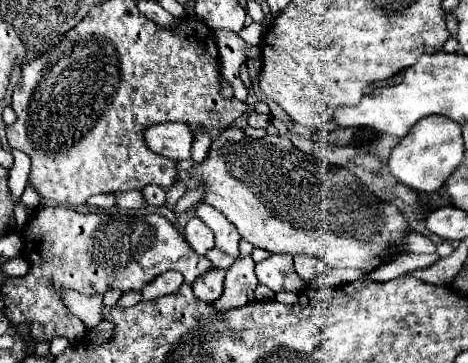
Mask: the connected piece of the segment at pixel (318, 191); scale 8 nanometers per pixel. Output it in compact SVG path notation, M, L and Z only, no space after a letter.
M226 129L216 141L212 141L206 161L196 165L192 175L208 187L204 201L216 207L238 229L244 241L266 249L268 253L290 257L310 255L322 259L328 267L366 271L372 271L398 255L412 255L402 251L404 237L408 235L408 219L394 203L376 197L348 169L320 163L314 155L298 151L284 137L266 135L262 139L250 139L240 129Z

